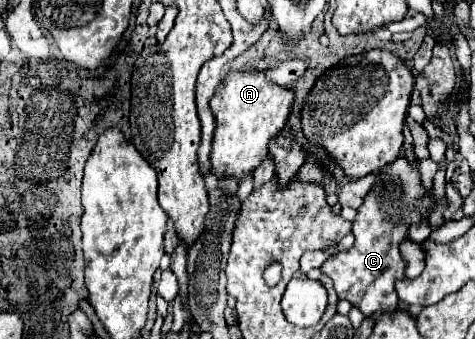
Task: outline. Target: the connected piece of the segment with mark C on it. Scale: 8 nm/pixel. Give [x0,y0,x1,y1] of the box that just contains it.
[320,157,430,317]

